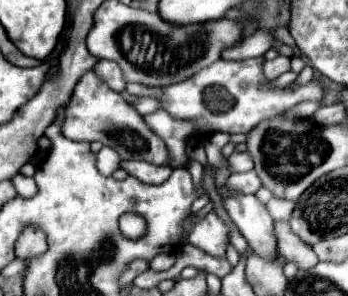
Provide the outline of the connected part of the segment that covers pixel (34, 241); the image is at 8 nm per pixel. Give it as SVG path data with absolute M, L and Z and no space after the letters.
M26 229L24 235L20 237L18 241L18 251L16 255L22 257L22 259L28 259L28 257L36 257L36 255L42 255L47 250L47 239L38 229Z

